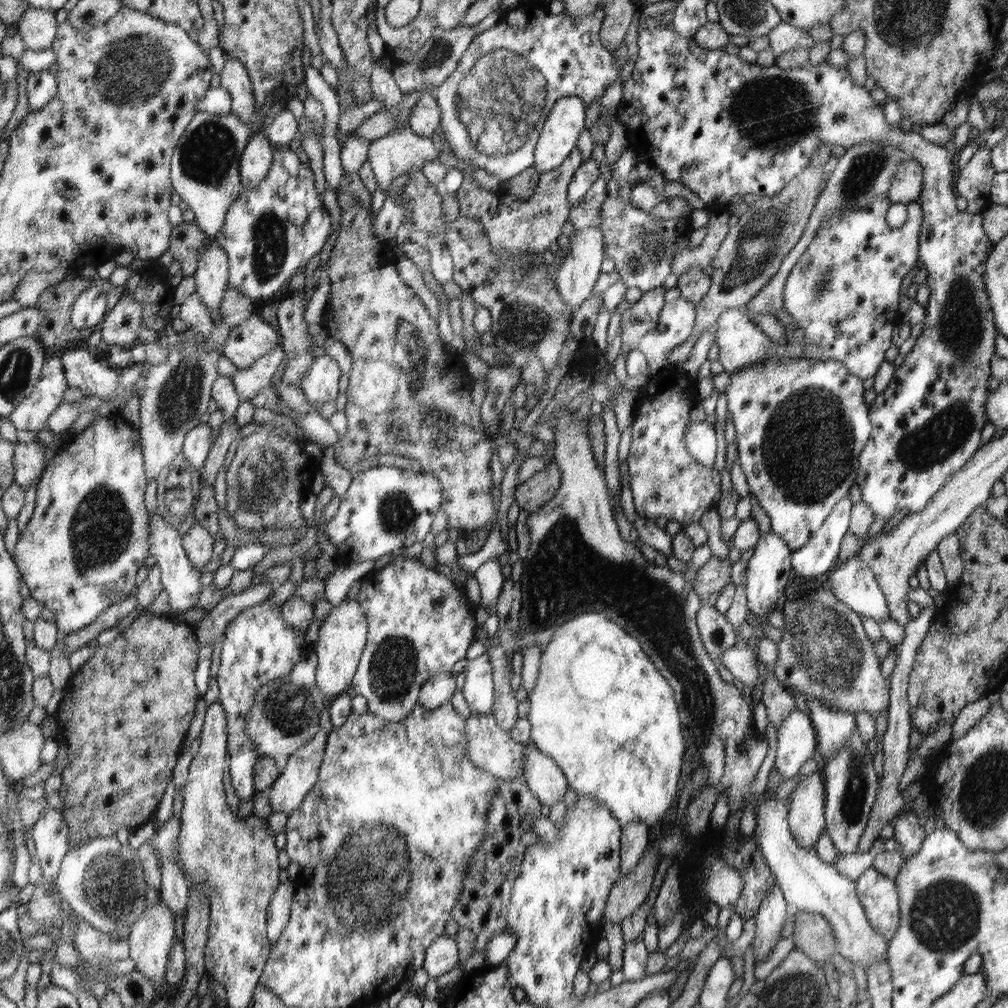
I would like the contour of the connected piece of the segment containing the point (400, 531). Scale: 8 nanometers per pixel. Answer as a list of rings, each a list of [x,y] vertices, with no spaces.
[[[378,465],[352,478],[346,497],[340,501],[337,514],[326,524],[325,534],[330,543],[338,549],[337,554],[342,564],[376,561],[394,550],[422,543],[426,535],[431,532],[434,516],[442,509],[443,495],[439,478],[427,471],[419,468],[402,469],[400,465],[397,467]]]

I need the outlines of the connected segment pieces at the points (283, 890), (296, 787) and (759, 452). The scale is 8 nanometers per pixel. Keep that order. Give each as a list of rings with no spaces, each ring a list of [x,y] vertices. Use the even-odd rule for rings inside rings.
[[[282,882],[274,890],[270,907],[267,909],[267,936],[273,943],[280,938],[291,914],[295,887],[293,882]]]
[[[321,728],[318,734],[314,735],[312,739],[308,739],[306,745],[300,746],[290,755],[287,766],[284,766],[284,769],[280,771],[280,775],[276,777],[274,785],[268,791],[268,802],[270,802],[273,812],[287,812],[290,814],[302,805],[308,794],[311,794],[312,787],[319,782],[319,770],[326,754],[326,748],[327,734],[326,730]]]
[[[772,360],[772,362],[762,362],[762,364],[752,364],[748,368],[742,368],[738,372],[730,373],[729,385],[726,387],[726,399],[728,400],[728,411],[732,415],[734,427],[736,427],[736,442],[738,443],[738,458],[742,471],[749,486],[749,492],[759,502],[759,505],[771,518],[771,531],[783,538],[787,546],[794,550],[800,550],[820,532],[823,524],[830,517],[836,503],[840,502],[848,490],[852,488],[856,480],[856,470],[858,470],[858,454],[862,448],[871,441],[871,418],[868,418],[866,402],[864,402],[864,382],[862,378],[851,373],[846,365],[836,360]]]

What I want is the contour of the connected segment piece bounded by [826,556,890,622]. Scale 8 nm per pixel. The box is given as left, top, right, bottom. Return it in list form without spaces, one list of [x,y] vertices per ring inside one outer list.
[[[852,556],[836,566],[828,573],[827,582],[828,587],[834,591],[838,599],[844,601],[852,610],[856,611],[861,616],[866,618],[872,618],[876,622],[882,622],[884,618],[890,619],[890,613],[888,613],[888,601],[880,589],[877,577],[874,571],[866,566],[865,562],[862,562],[858,556]]]

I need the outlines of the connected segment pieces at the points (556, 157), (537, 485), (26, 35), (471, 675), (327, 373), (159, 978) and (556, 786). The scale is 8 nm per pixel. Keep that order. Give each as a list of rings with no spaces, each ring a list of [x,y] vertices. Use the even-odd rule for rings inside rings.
[[[564,96],[552,107],[535,146],[534,167],[540,173],[558,168],[576,146],[586,120],[584,103],[578,96]]]
[[[553,462],[548,463],[544,471],[536,473],[524,484],[517,485],[514,500],[517,500],[519,508],[527,510],[529,515],[537,513],[546,503],[555,498],[562,480],[561,469]]]
[[[29,7],[17,28],[28,51],[51,50],[58,28],[56,12]]]
[[[487,655],[468,660],[465,665],[466,682],[462,692],[472,713],[492,713],[494,702],[493,670]]]
[[[330,356],[316,357],[312,360],[308,373],[304,373],[300,379],[302,394],[315,407],[328,404],[341,394],[338,390],[340,376],[340,367]]]
[[[163,900],[148,904],[141,916],[131,925],[127,942],[130,947],[130,958],[134,960],[134,969],[140,971],[152,981],[156,994],[166,980],[166,964],[175,940],[175,915]]]
[[[524,743],[523,779],[527,787],[535,793],[541,805],[552,808],[559,801],[564,800],[567,790],[567,780],[560,767],[552,757],[542,753],[534,743]]]

